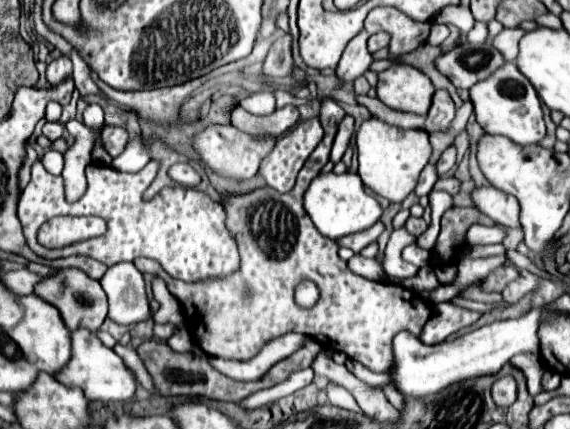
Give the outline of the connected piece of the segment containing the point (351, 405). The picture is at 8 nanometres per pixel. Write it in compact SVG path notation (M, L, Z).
M328 382L326 384L326 394L328 394L328 402L330 404L336 404L336 406L342 406L342 408L346 408L346 410L360 410L358 408L358 404L356 404L356 400L350 396L350 392L346 392L346 388L342 388L342 386L336 386L336 384L332 384L332 382Z

